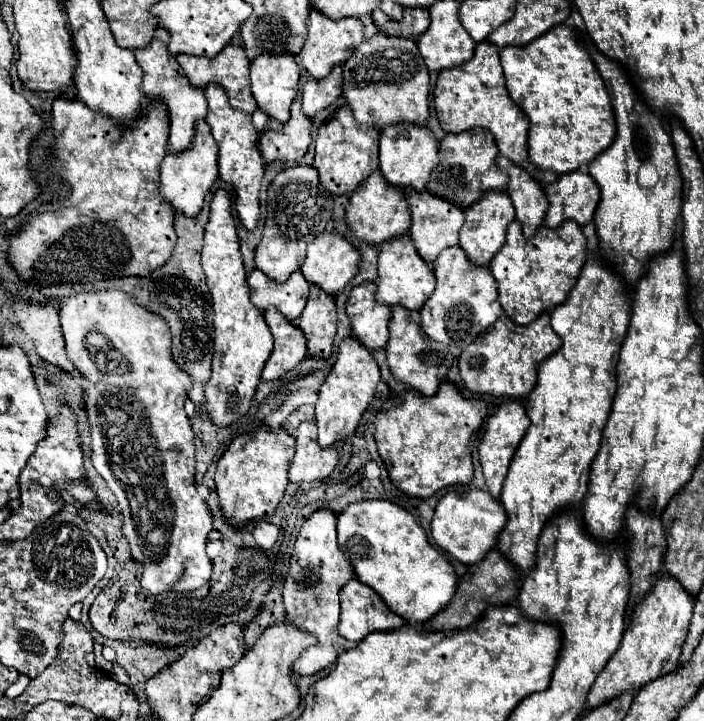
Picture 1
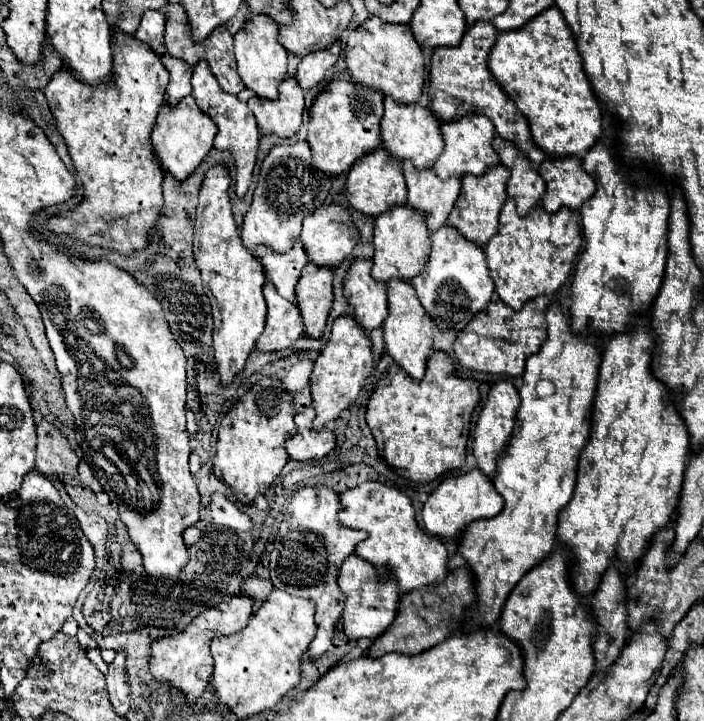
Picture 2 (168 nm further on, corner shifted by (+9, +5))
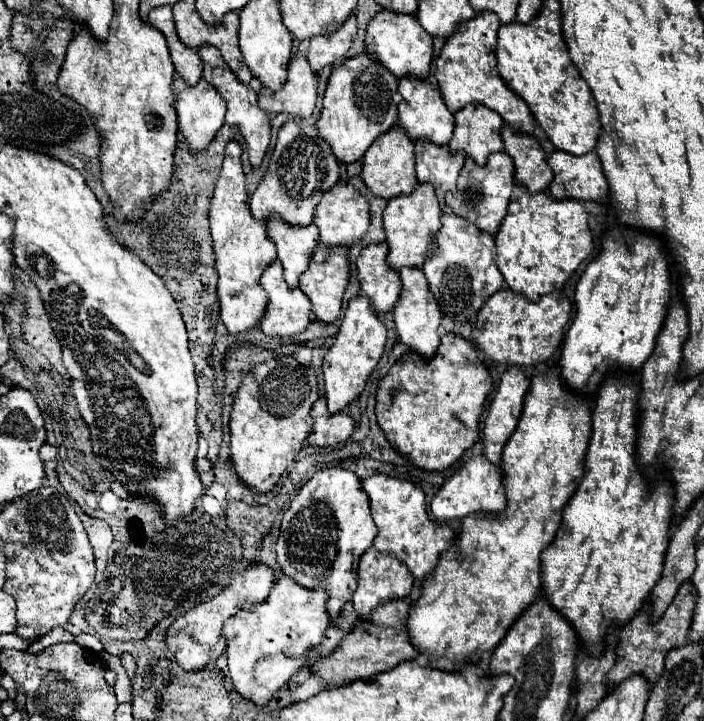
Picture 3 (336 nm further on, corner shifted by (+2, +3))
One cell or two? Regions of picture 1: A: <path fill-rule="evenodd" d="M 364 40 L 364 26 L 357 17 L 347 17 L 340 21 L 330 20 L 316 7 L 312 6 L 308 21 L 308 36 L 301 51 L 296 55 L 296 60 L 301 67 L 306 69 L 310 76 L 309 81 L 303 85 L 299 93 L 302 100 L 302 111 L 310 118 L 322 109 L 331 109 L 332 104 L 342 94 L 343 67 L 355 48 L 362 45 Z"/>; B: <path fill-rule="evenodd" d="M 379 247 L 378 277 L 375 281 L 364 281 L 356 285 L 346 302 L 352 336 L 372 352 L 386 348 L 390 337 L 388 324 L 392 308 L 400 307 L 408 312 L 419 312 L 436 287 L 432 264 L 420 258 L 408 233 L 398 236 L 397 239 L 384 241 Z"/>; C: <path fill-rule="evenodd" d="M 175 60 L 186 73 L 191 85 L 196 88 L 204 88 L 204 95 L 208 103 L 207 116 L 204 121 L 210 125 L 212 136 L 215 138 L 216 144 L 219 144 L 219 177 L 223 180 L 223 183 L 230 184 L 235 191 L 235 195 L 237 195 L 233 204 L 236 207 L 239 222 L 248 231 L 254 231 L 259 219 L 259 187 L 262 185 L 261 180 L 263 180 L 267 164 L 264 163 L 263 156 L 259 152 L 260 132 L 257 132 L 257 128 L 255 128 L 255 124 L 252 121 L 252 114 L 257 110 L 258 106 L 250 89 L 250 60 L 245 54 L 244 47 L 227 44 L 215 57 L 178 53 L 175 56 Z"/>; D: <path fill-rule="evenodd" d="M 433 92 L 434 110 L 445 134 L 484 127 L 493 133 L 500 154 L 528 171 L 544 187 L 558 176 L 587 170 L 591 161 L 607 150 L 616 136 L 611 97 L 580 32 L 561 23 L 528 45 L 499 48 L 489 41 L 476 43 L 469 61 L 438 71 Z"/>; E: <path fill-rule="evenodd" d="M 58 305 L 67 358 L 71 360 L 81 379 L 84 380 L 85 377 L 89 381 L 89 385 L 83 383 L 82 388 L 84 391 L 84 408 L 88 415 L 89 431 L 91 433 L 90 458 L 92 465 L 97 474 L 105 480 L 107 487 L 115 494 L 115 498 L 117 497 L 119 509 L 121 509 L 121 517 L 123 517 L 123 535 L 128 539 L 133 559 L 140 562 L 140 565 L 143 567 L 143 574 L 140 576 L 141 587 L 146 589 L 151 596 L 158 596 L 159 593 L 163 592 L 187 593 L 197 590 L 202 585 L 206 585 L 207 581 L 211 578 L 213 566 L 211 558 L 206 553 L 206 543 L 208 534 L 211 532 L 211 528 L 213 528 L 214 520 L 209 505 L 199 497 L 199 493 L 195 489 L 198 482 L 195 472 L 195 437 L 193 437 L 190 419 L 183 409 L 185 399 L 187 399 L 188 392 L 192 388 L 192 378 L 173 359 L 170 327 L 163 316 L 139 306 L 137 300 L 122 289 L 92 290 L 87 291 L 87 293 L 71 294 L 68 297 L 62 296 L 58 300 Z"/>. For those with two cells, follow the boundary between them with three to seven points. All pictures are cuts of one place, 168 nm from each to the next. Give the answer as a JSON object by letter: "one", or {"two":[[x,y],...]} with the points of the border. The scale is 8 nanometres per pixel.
{"A":{"two":[[341,66],[336,64],[321,79],[310,78]]},"B":{"two":[[375,281],[375,299],[380,304],[386,304],[391,308]]},"C":{"two":[[204,88],[211,81],[218,83],[226,93],[230,104],[245,113],[251,114]]},"D":{"two":[[500,48],[498,57],[508,94],[528,120],[528,156],[540,168],[558,175]]},"E":"one"}

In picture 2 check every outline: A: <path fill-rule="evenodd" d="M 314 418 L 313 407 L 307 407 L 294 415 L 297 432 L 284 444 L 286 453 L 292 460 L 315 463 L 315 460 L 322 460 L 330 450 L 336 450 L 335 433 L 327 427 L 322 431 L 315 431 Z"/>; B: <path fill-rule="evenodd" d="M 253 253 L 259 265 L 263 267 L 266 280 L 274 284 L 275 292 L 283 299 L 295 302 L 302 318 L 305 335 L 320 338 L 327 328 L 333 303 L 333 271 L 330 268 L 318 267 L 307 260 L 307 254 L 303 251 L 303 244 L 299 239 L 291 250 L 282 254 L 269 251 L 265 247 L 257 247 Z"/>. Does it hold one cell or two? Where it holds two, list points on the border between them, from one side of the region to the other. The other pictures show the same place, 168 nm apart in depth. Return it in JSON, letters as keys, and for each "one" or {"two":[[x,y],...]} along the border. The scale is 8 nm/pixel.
{"A":"one","B":{"two":[[309,261],[301,270],[295,284],[295,301]]}}

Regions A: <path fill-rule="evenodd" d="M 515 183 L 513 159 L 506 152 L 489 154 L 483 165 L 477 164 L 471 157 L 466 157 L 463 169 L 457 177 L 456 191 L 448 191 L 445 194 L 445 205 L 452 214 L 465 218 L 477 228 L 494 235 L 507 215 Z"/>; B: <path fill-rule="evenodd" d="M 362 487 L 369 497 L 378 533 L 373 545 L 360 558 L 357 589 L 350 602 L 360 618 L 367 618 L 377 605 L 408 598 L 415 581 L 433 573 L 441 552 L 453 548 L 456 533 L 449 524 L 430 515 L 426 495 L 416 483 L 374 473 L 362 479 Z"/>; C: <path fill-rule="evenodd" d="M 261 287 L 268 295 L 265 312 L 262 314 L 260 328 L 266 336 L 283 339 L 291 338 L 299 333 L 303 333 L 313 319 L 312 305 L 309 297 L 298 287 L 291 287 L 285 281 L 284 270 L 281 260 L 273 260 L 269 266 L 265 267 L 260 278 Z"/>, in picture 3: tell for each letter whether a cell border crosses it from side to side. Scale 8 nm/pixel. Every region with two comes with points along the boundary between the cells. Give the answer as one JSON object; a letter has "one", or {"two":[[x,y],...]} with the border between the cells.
{"A":"one","B":{"two":[[372,546],[381,551],[392,553],[416,579]]},"C":"one"}

